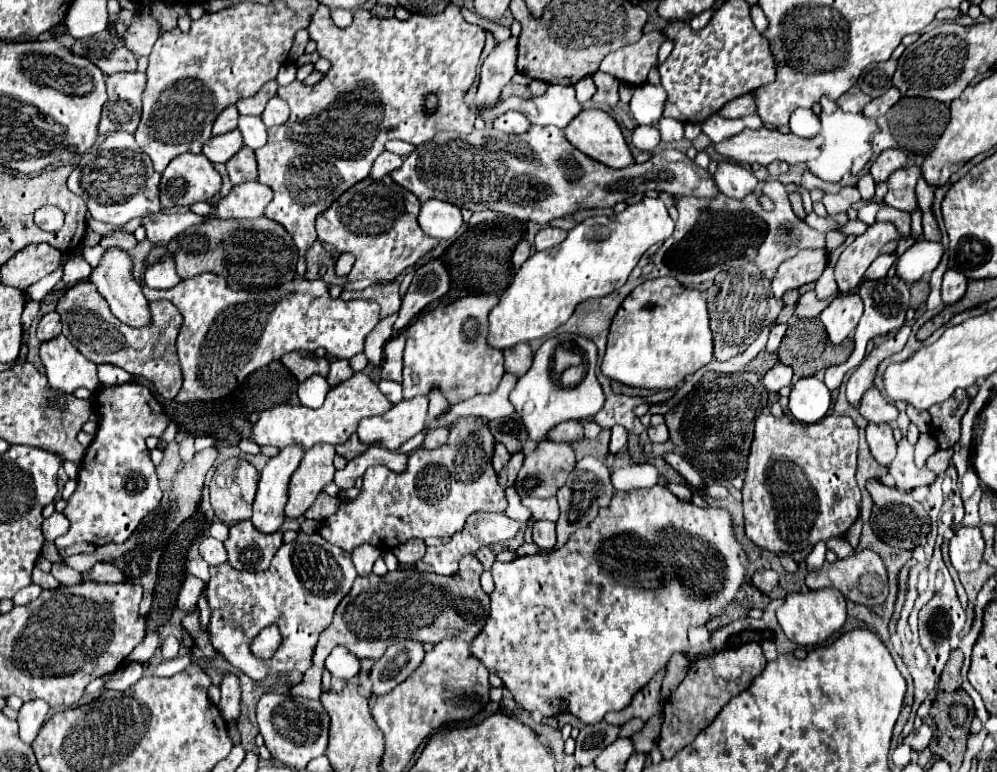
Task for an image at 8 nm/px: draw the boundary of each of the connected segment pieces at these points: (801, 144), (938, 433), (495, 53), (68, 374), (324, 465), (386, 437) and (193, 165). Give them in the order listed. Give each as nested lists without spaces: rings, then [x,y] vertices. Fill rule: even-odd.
[[[743,129],[737,135],[731,135],[727,139],[723,139],[721,143],[713,143],[713,149],[717,155],[721,155],[727,161],[739,163],[739,165],[769,165],[773,161],[785,161],[787,165],[797,165],[797,163],[809,163],[813,159],[819,157],[821,153],[821,137],[811,137],[811,139],[803,139],[797,137],[795,133],[781,133],[781,131],[771,131],[771,129]]]
[[[955,389],[949,399],[929,407],[933,437],[937,439],[939,449],[951,449],[959,441],[961,417],[967,411],[969,401],[965,389]]]
[[[509,37],[507,41],[497,43],[495,49],[483,61],[475,105],[483,107],[487,103],[495,103],[499,99],[501,89],[511,81],[515,73],[517,73],[517,37]]]
[[[63,335],[41,345],[41,361],[53,389],[73,393],[77,387],[85,387],[89,391],[97,391],[101,387],[95,363],[81,357],[81,353],[65,341]]]
[[[329,443],[315,445],[305,453],[289,485],[289,501],[285,507],[285,515],[289,519],[299,519],[313,505],[319,491],[333,481],[333,457],[335,445]]]
[[[427,397],[403,399],[389,413],[361,421],[357,435],[367,447],[385,447],[397,451],[405,441],[415,437],[427,423]]]
[[[201,153],[175,157],[161,175],[161,207],[209,201],[219,187],[221,177],[207,157]]]

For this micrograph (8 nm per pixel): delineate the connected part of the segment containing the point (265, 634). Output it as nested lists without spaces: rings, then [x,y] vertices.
[[[269,625],[265,627],[253,641],[251,641],[251,653],[257,657],[257,659],[269,659],[273,657],[273,653],[279,649],[283,637],[277,629],[277,625]]]

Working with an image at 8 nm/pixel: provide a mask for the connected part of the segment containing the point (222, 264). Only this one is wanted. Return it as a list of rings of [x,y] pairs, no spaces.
[[[261,217],[261,219],[255,219],[255,221],[249,221],[249,219],[209,219],[205,225],[199,225],[199,227],[189,227],[187,231],[183,231],[177,239],[173,239],[171,243],[167,245],[157,245],[151,255],[149,255],[149,265],[155,263],[163,253],[165,249],[169,249],[175,259],[177,259],[177,275],[181,279],[189,279],[189,277],[195,277],[199,273],[217,273],[217,275],[223,275],[229,285],[237,291],[265,291],[265,289],[273,289],[273,287],[279,287],[283,283],[289,283],[297,277],[297,271],[295,271],[295,265],[297,265],[297,247],[291,239],[291,235],[275,221],[267,219],[267,217]]]

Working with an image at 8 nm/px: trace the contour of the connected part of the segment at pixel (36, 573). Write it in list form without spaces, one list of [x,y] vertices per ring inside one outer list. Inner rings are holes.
[[[36,566],[35,569],[33,569],[33,583],[41,585],[43,589],[53,589],[53,587],[57,587],[57,585],[59,585],[59,583],[53,579],[53,575],[51,575],[51,573],[43,573],[43,571]]]

